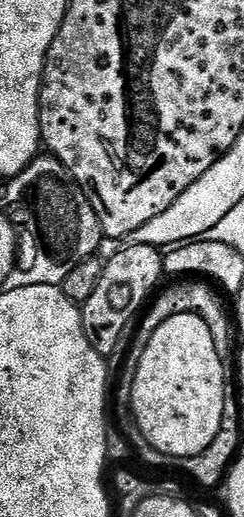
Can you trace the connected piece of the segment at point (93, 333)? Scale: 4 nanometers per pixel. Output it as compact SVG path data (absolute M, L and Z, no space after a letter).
M133 243L127 246L127 249L120 250L111 261L105 262L100 283L96 283L96 291L92 291L90 298L80 306L82 326L92 347L100 356L107 359L113 358L112 355L117 351L118 344L120 349L132 322L139 316L143 306L151 300L158 280L164 277L163 254L155 246Z

